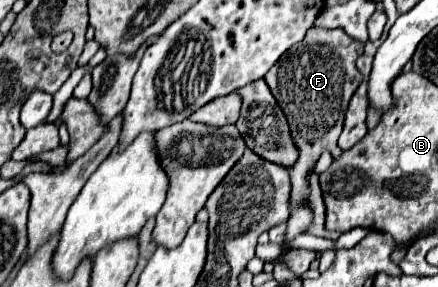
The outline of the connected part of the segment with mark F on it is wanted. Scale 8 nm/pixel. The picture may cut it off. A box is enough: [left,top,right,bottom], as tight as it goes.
[266,28,364,240]

